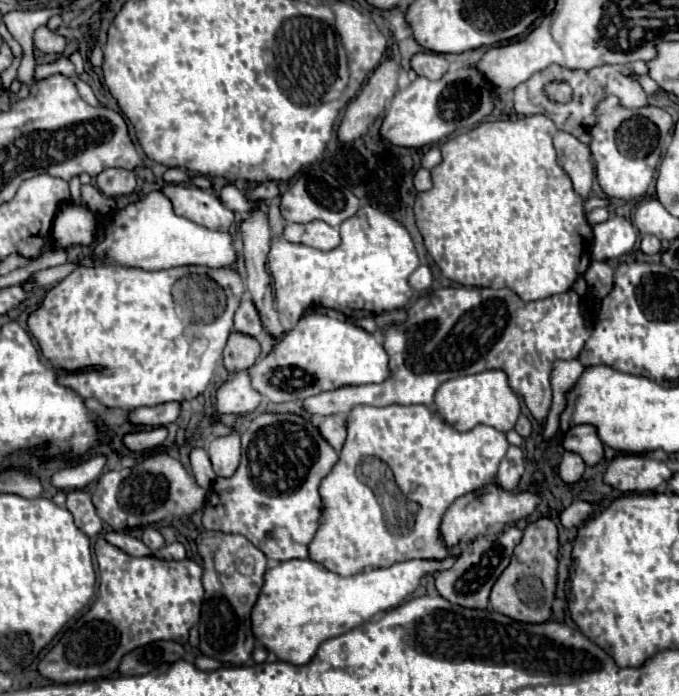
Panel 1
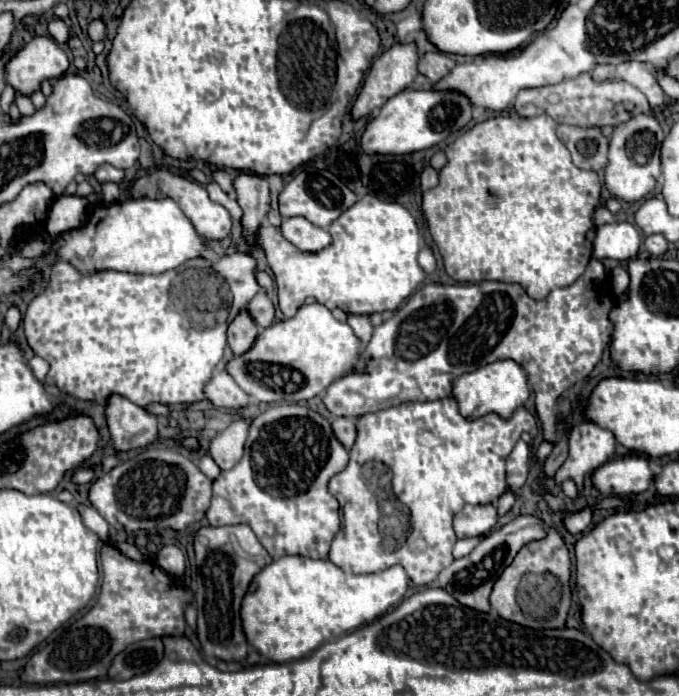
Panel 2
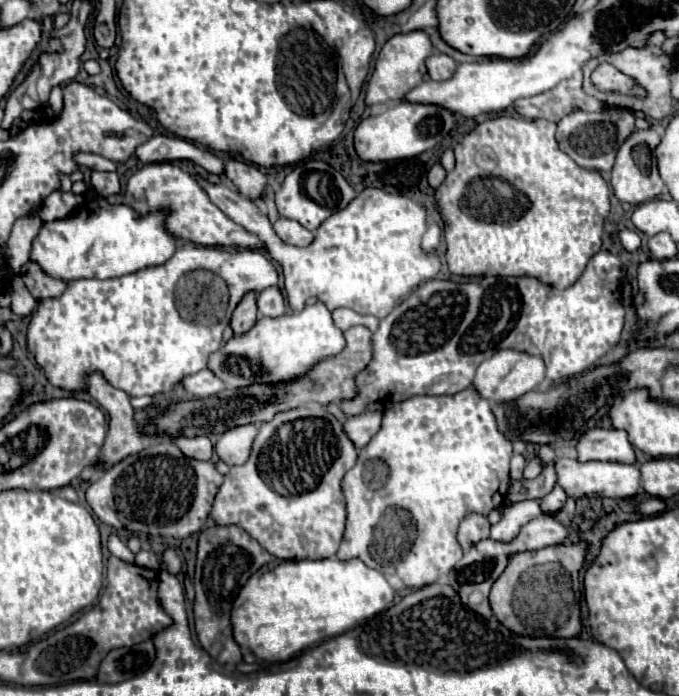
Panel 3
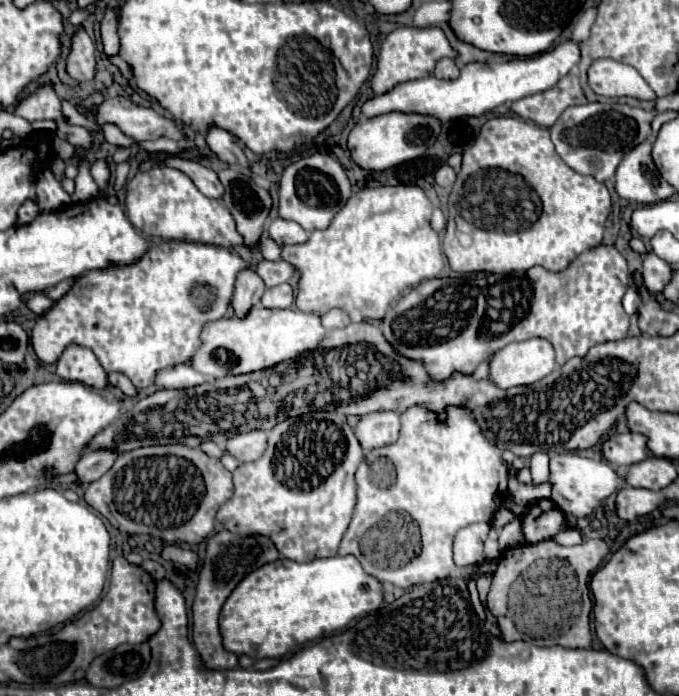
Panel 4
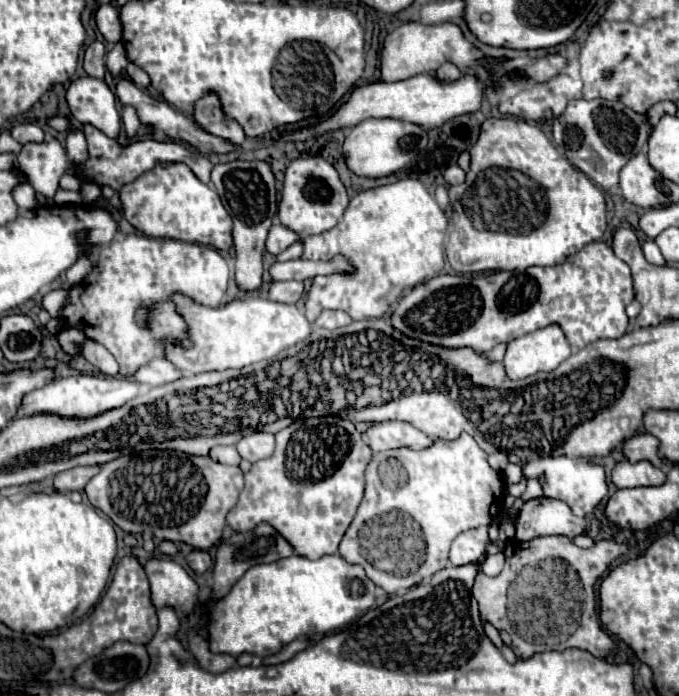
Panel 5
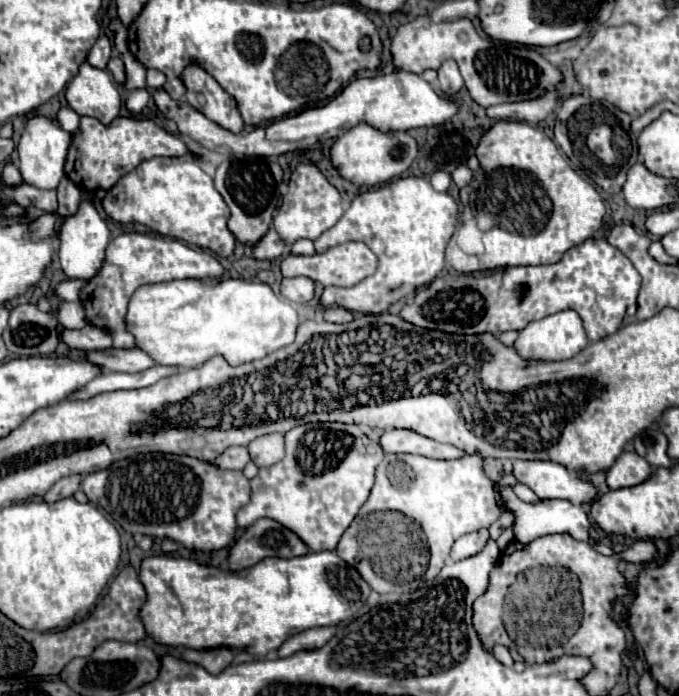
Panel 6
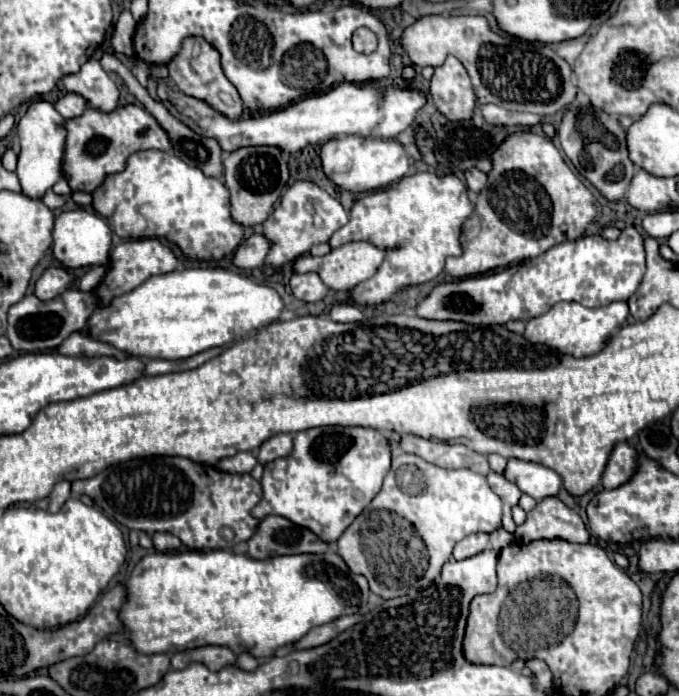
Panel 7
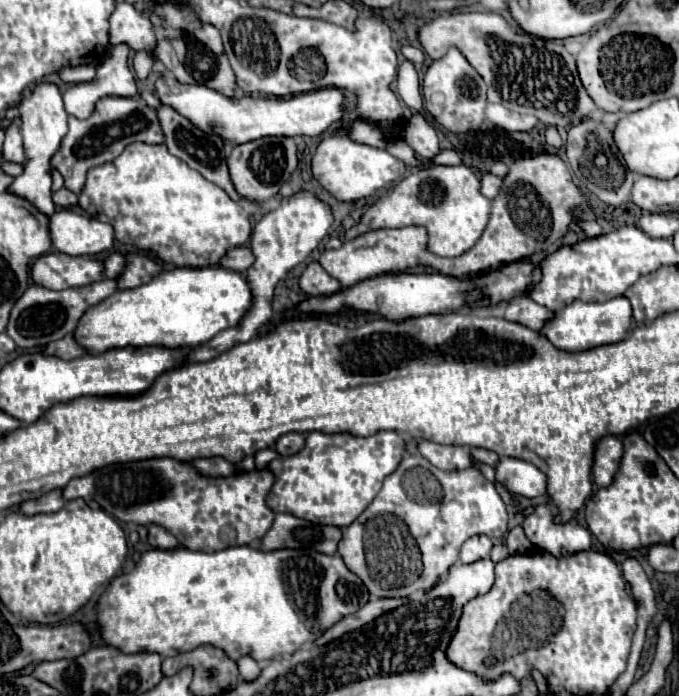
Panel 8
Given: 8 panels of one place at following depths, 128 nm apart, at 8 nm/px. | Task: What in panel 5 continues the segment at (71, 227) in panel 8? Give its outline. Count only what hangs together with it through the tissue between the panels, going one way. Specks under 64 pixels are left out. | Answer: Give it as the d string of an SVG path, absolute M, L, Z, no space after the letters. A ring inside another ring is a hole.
M94 182L82 184L82 200L84 200L86 204L92 204L98 196L100 196L100 186L98 186L98 184L94 184ZM80 258L68 272L66 272L66 278L68 278L68 282L70 282L70 286L74 286L74 284L80 284L82 280L84 280L84 276L88 274L92 270L92 262L90 262L90 258Z

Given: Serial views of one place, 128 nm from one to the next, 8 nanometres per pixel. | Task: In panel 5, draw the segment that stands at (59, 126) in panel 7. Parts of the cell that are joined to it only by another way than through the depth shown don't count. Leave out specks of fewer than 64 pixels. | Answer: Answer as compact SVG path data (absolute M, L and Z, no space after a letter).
M46 136L42 144L24 144L18 154L18 164L32 188L44 196L46 204L52 204L52 196L58 192L60 176L66 170L68 156L60 142Z

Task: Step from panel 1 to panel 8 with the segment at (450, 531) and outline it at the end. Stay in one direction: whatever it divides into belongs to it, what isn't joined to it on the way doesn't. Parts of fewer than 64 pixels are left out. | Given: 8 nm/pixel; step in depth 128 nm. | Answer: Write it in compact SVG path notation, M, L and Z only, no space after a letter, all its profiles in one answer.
M472 536L462 544L460 562L470 564L480 558L486 558L490 554L490 548L492 548L492 540L488 536Z

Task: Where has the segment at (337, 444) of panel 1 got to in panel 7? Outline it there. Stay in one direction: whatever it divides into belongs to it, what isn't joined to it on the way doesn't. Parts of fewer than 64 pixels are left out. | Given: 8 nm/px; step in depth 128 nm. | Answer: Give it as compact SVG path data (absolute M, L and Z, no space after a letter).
M404 434L400 438L400 448L408 454L416 454L424 458L430 464L436 464L440 468L470 468L478 474L488 474L490 464L488 458L472 452L470 448L462 444L446 444L446 442L434 442L434 440L424 440L420 436Z

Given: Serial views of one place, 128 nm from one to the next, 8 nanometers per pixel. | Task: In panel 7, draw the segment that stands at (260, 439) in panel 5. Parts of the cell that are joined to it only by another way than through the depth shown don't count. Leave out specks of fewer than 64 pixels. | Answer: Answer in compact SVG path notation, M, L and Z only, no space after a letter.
M276 434L272 438L268 438L264 444L260 444L260 448L256 450L256 460L258 464L268 464L276 458L288 456L292 450L292 436L290 434Z

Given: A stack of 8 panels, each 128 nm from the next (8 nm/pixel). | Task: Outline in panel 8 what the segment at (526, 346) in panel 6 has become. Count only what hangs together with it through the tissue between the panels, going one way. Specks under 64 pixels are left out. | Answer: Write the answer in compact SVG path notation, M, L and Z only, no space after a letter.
M624 296L612 298L602 304L574 300L566 308L558 310L556 316L552 316L552 320L548 320L548 324L544 324L540 334L548 336L548 340L552 344L556 344L556 348L560 348L560 350L582 352L588 348L596 348L600 344L614 344L614 342L624 340L630 330L630 322L632 322L632 306L630 306L628 298L624 298Z

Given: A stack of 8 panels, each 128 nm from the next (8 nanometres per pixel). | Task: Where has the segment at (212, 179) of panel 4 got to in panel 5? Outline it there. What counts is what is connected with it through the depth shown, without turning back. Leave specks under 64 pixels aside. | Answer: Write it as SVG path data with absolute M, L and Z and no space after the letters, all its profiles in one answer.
M86 124L84 126L84 136L88 140L88 152L90 152L90 160L84 162L82 166L76 166L76 174L84 180L92 180L98 186L110 186L114 190L120 190L124 184L136 180L138 176L142 176L144 172L152 170L158 164L174 164L174 162L184 162L200 182L210 184L210 172L212 172L212 164L210 160L206 160L204 156L186 150L180 144L174 142L154 142L154 140L144 140L144 142L128 142L126 146L120 146L116 140L104 136L98 128Z

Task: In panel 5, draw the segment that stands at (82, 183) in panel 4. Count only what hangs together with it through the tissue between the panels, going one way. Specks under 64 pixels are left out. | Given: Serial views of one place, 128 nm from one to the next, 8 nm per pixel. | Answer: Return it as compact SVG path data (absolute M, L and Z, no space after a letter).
M70 130L66 138L66 152L74 164L84 164L88 160L88 148L82 130Z

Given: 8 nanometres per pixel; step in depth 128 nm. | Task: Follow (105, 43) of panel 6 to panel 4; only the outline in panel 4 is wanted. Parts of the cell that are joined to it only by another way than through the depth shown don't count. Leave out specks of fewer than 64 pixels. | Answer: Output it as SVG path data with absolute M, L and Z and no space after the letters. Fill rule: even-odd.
M80 26L74 32L72 38L72 50L66 58L66 72L76 78L76 80L92 80L94 78L94 44L90 40L90 36L84 32L84 28ZM88 66L88 68L86 68Z

